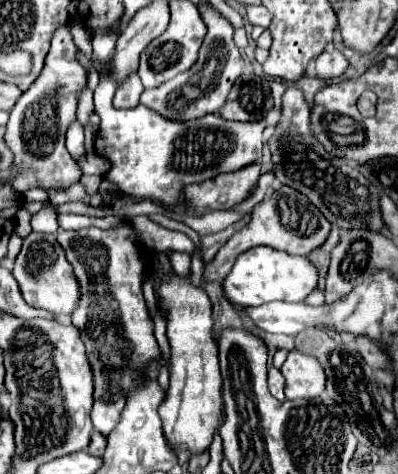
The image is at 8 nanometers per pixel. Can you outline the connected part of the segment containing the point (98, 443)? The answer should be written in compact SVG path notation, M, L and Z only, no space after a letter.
M98 431L92 433L92 441L90 441L90 455L104 455L104 449L106 449L106 437Z

